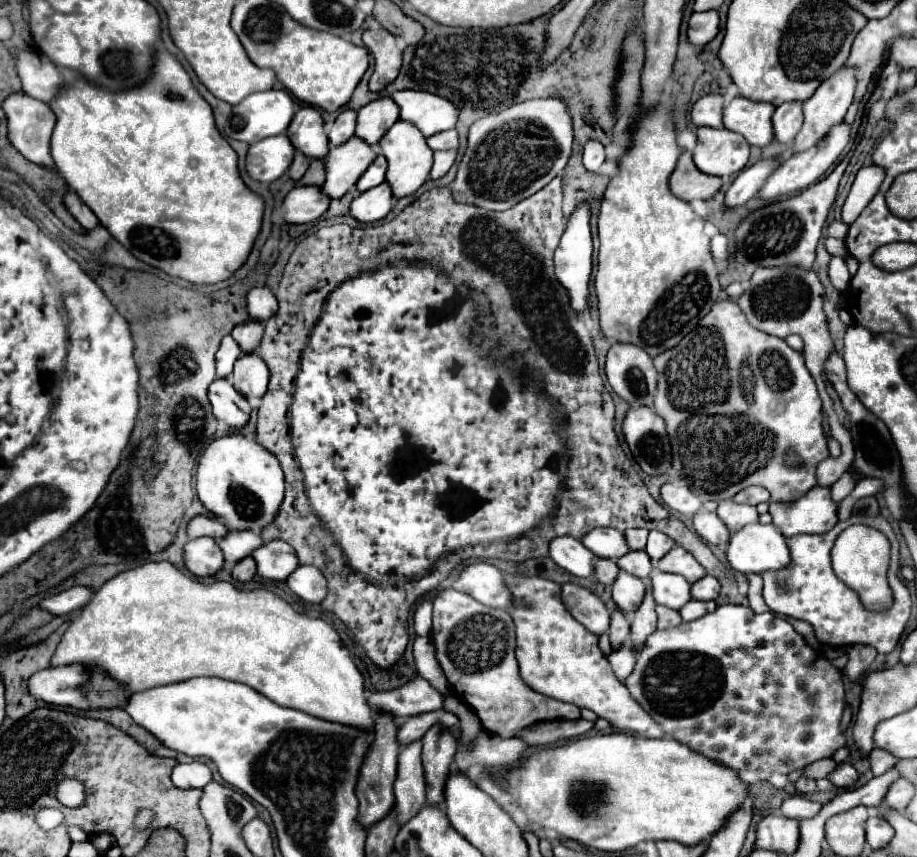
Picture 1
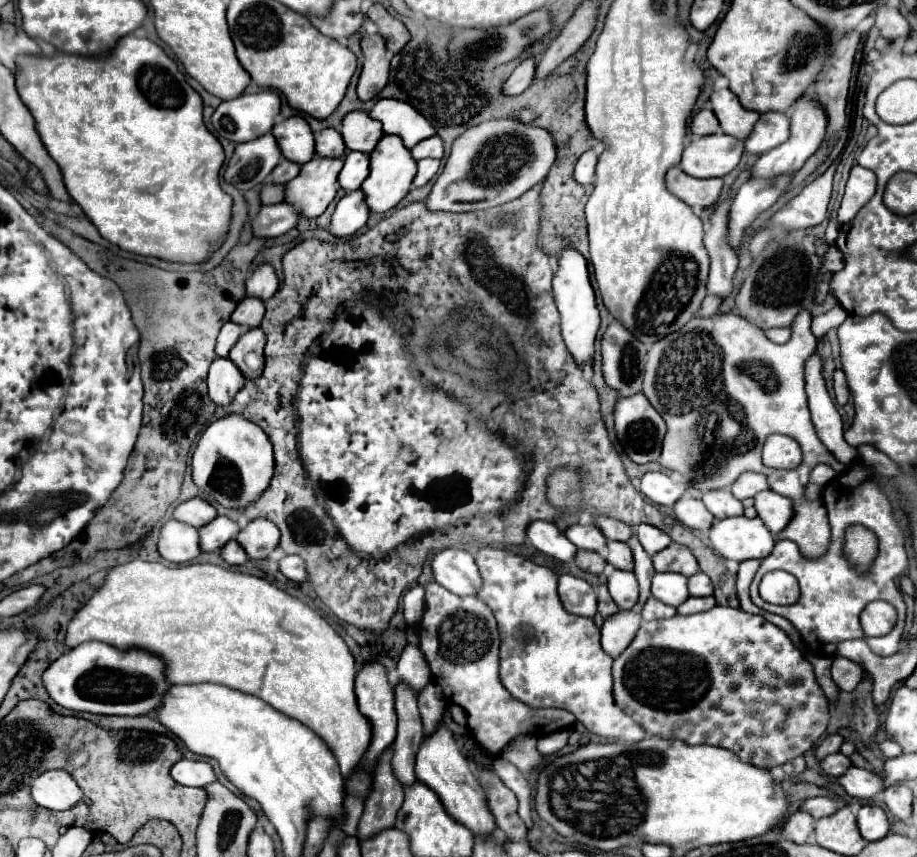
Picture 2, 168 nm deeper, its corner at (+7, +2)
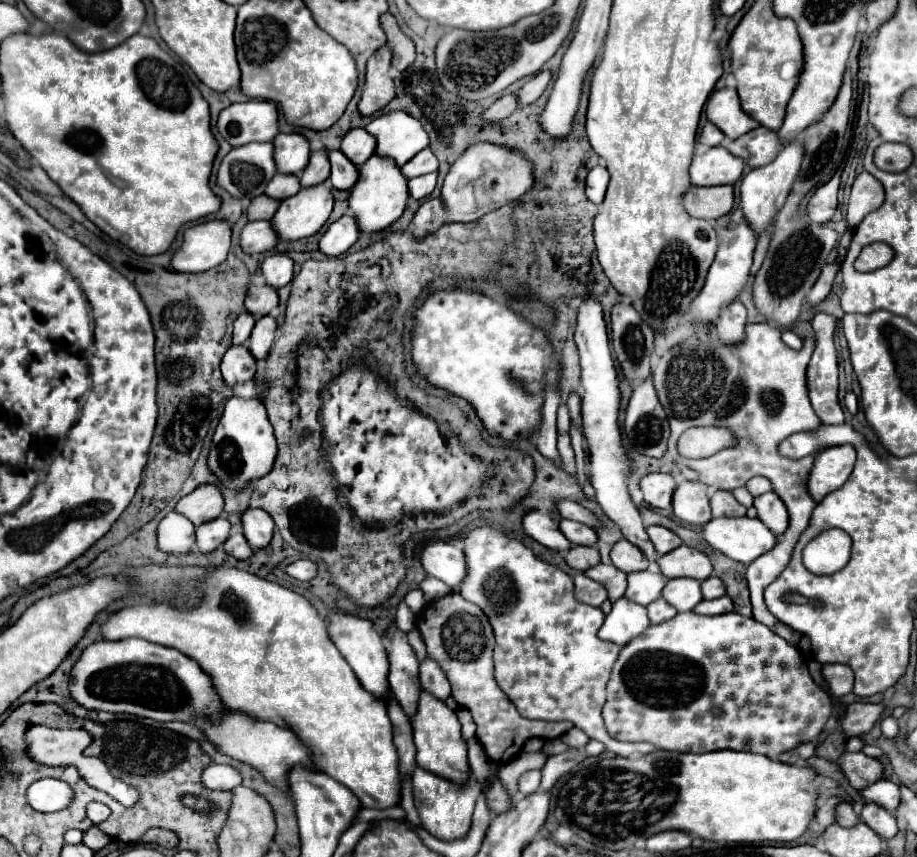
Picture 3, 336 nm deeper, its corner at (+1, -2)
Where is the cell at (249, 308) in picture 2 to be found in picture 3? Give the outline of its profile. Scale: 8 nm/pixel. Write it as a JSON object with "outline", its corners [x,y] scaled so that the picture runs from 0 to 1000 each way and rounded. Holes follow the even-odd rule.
{"outline":[[[274,334],[267,348],[267,362],[278,371],[296,366],[304,355],[304,345],[296,334]]]}

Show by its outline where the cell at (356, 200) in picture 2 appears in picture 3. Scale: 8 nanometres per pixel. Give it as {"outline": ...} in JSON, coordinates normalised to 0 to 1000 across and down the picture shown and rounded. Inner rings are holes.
{"outline":[[[376,250],[357,266],[357,271],[352,273],[352,278],[348,282],[348,292],[354,294],[357,299],[370,299],[389,282],[391,273],[394,271],[391,271],[387,252]]]}

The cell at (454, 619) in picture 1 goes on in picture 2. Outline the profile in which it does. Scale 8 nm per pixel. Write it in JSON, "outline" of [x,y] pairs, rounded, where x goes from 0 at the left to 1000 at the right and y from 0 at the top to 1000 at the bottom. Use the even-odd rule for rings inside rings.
{"outline":[[[477,679],[463,684],[463,702],[463,716],[453,733],[459,761],[468,772],[472,796],[483,803],[487,819],[507,828],[511,854],[527,877],[542,882],[562,859],[597,859],[627,845],[623,831],[610,826],[577,826],[549,803],[544,793],[542,726],[529,702],[520,695],[492,693]]]}

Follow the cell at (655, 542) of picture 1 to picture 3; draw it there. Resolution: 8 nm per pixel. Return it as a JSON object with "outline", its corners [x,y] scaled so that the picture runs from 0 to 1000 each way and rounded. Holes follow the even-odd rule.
{"outline":[[[708,614],[706,623],[708,623],[716,646],[727,646],[727,644],[732,644],[745,635],[745,630],[738,623],[734,623],[732,618],[727,618],[723,614]]]}

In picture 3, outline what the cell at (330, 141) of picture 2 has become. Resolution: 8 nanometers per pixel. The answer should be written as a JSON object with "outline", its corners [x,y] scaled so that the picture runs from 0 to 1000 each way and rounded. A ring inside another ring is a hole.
{"outline":[[[350,173],[350,175],[344,175],[339,180],[339,189],[337,194],[330,198],[328,203],[328,215],[330,217],[339,217],[339,215],[348,215],[352,210],[359,208],[359,201],[361,201],[361,191],[359,191],[359,182],[357,182],[357,175]]]}

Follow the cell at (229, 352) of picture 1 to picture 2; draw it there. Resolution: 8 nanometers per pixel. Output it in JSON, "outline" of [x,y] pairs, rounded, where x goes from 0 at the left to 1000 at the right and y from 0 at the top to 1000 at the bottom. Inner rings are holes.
{"outline":[[[245,376],[241,387],[239,387],[239,394],[237,394],[237,406],[234,406],[234,413],[241,415],[241,418],[248,418],[250,408],[254,406],[254,401],[261,397],[261,392],[265,390],[265,383],[261,378],[254,378],[254,376]]]}

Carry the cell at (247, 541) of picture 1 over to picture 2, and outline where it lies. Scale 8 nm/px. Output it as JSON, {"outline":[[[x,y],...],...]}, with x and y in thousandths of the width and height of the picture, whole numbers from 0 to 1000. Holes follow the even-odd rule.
{"outline":[[[237,602],[228,611],[224,611],[224,616],[217,616],[217,639],[219,644],[239,642],[258,623],[261,623],[261,614],[254,607],[245,602]]]}

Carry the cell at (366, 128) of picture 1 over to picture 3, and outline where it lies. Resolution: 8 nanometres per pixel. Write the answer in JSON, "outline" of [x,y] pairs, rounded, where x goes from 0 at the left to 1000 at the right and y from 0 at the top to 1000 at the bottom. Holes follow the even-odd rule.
{"outline":[[[398,149],[381,152],[374,159],[374,168],[372,168],[372,177],[378,180],[378,184],[387,194],[396,194],[400,189],[400,184],[407,182],[409,173],[411,173],[411,163]]]}

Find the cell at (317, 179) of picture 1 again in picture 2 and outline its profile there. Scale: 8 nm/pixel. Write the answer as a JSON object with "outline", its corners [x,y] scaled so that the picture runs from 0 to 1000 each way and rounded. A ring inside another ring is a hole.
{"outline":[[[289,215],[285,222],[285,238],[293,240],[293,238],[309,236],[309,229],[311,229],[309,222],[311,222],[311,217],[306,217],[306,215]]]}

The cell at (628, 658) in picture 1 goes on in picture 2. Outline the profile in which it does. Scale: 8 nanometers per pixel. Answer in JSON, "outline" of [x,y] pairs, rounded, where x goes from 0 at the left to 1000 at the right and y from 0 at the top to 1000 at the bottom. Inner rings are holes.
{"outline":[[[675,712],[673,719],[664,719],[655,730],[655,754],[664,765],[675,765],[690,747],[699,730],[699,716],[692,712]]]}

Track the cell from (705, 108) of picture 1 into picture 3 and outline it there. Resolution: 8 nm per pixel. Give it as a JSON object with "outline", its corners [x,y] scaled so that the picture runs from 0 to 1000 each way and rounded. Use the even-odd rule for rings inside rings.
{"outline":[[[771,142],[762,156],[762,166],[769,168],[769,170],[784,170],[788,166],[788,154],[778,145],[778,142]]]}

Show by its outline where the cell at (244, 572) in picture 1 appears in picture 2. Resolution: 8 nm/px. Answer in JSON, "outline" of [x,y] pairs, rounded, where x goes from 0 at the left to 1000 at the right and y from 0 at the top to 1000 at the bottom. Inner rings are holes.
{"outline":[[[252,630],[250,635],[245,635],[245,639],[241,639],[241,649],[252,660],[263,660],[269,653],[269,644],[263,639],[263,635],[258,635],[258,630]]]}

